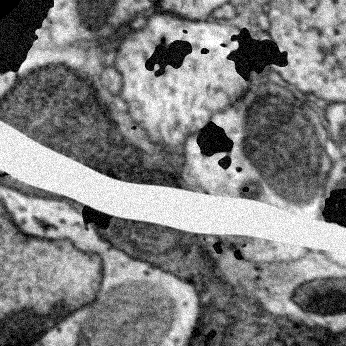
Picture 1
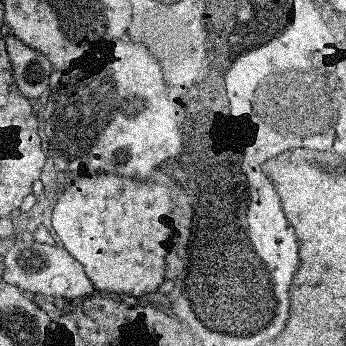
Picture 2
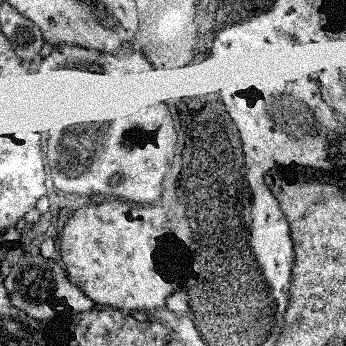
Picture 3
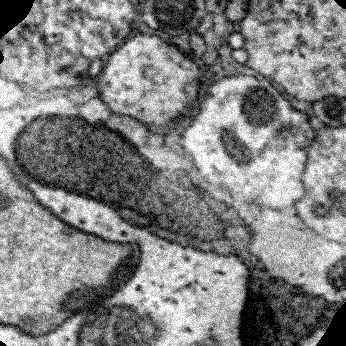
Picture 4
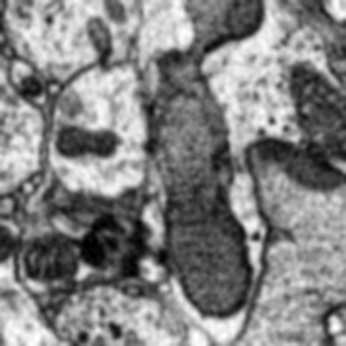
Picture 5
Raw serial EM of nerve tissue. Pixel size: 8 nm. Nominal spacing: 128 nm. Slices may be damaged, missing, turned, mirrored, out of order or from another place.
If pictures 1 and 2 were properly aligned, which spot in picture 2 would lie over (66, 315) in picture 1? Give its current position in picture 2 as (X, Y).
(338, 160)

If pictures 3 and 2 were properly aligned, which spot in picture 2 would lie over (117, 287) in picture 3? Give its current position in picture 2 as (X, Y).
(113, 272)

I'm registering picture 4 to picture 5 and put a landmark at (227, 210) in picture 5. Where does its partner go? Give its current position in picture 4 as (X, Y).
(114, 200)

